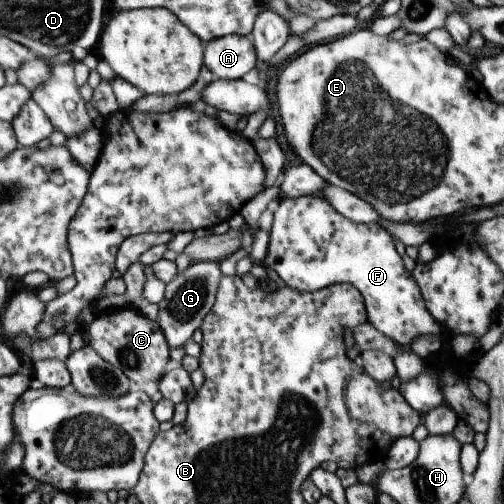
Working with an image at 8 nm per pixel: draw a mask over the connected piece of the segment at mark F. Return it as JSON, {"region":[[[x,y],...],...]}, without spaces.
{"region":[[[301,196],[301,197],[282,197],[273,206],[273,223],[271,226],[271,231],[269,235],[269,244],[267,247],[267,254],[262,261],[264,266],[269,268],[273,268],[275,272],[279,273],[279,276],[288,284],[289,287],[293,287],[297,289],[299,292],[308,292],[312,293],[315,291],[321,291],[322,288],[331,287],[335,284],[339,283],[347,283],[351,284],[361,294],[361,298],[363,298],[363,306],[365,306],[366,312],[366,321],[383,334],[387,338],[391,339],[394,343],[399,345],[408,346],[410,342],[420,335],[433,336],[441,340],[443,335],[445,335],[444,329],[441,325],[432,318],[431,314],[427,312],[427,308],[425,308],[425,304],[423,302],[423,298],[421,298],[421,294],[419,292],[419,288],[417,288],[417,284],[415,284],[415,280],[413,280],[410,273],[405,270],[404,264],[402,263],[402,258],[395,251],[395,247],[393,247],[393,242],[391,236],[379,226],[377,223],[371,224],[359,224],[355,223],[352,220],[347,220],[347,217],[344,217],[342,213],[335,212],[334,207],[326,201],[323,197],[319,196]]]}

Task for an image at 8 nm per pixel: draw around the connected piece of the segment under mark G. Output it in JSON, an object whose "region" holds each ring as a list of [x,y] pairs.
{"region":[[[191,262],[184,272],[179,272],[173,282],[168,283],[164,299],[158,304],[157,321],[162,325],[171,348],[186,348],[195,330],[200,330],[206,316],[211,314],[217,300],[223,272],[218,262]]]}

